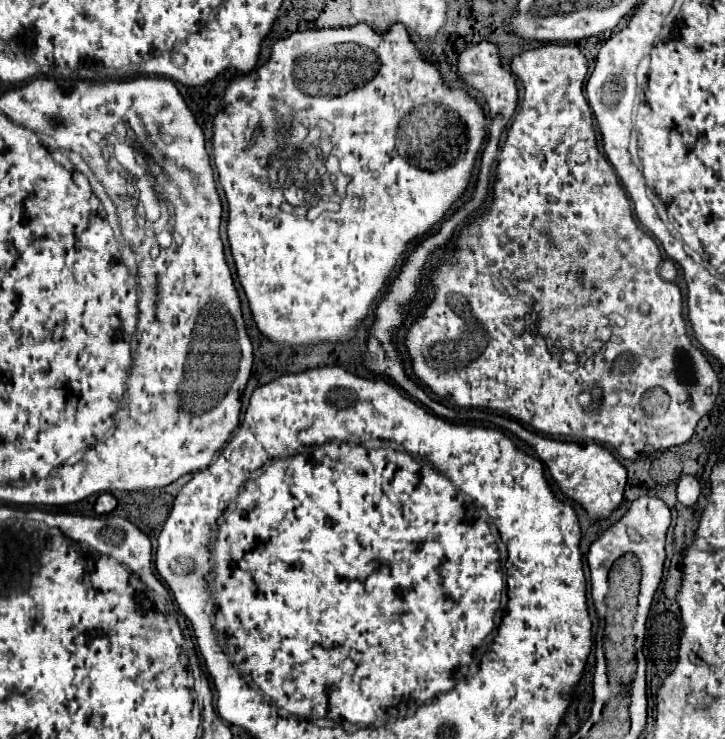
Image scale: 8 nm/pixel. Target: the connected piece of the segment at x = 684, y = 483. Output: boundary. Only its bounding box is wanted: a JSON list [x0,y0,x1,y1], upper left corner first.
[678,476,700,506]

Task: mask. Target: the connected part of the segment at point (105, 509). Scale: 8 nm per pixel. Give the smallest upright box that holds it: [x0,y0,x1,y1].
[94,494,116,514]

